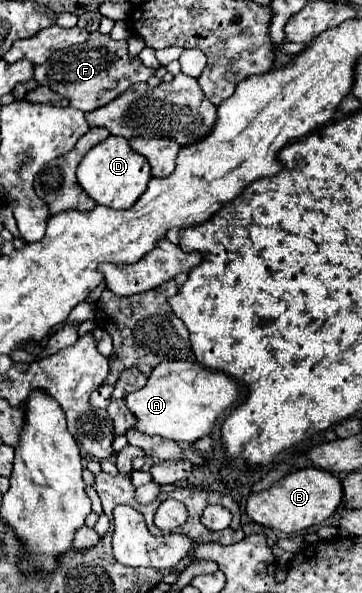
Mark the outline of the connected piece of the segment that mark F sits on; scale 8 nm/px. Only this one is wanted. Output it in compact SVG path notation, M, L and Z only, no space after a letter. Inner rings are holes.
M91 32L89 38L83 44L69 46L65 50L55 52L47 62L35 66L33 78L49 86L53 92L69 100L69 106L79 108L83 112L93 112L111 100L115 100L119 94L123 94L131 84L147 82L153 76L155 70L145 68L141 60L131 60L127 56L127 42L115 42L107 34Z

